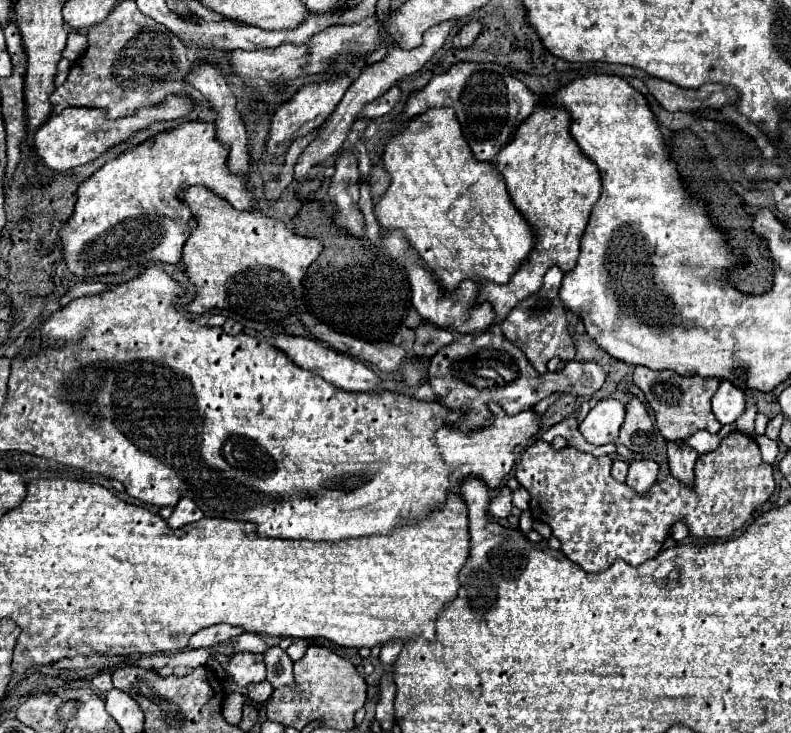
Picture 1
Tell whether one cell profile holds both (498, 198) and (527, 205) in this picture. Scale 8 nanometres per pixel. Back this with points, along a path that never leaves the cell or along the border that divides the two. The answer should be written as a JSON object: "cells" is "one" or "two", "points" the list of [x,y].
{"cells":"two","points":[[522,260],[534,248],[534,230],[518,209],[514,207],[508,195],[504,178],[500,175],[494,162]]}

